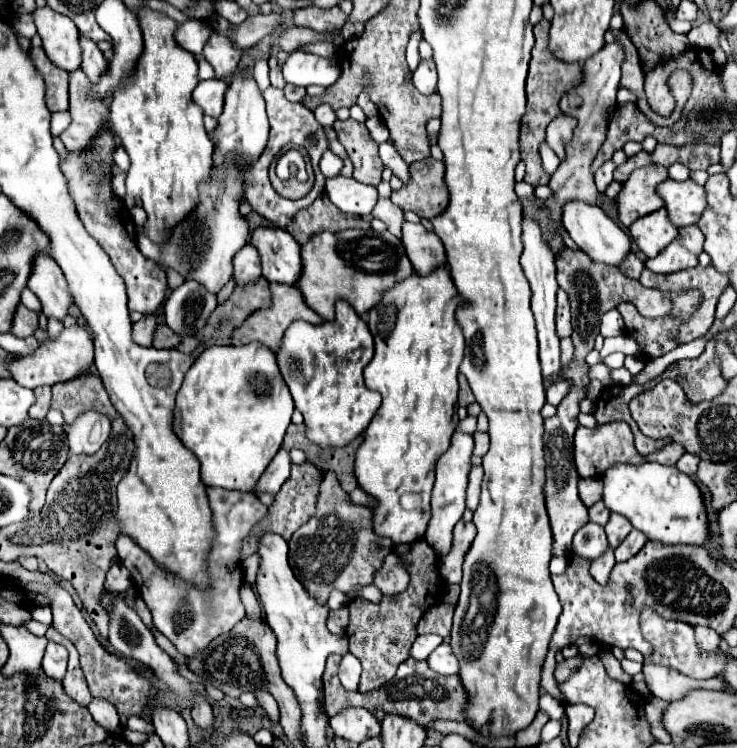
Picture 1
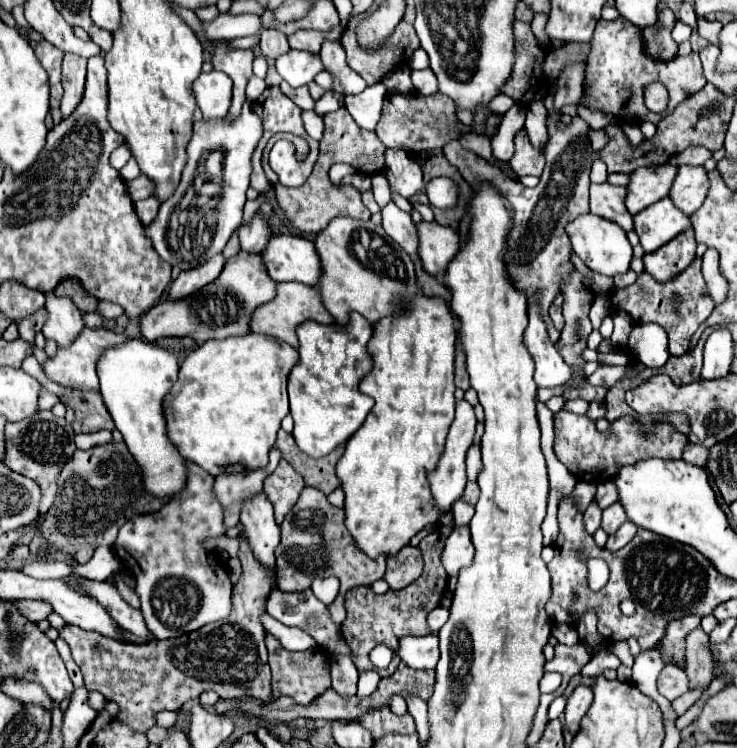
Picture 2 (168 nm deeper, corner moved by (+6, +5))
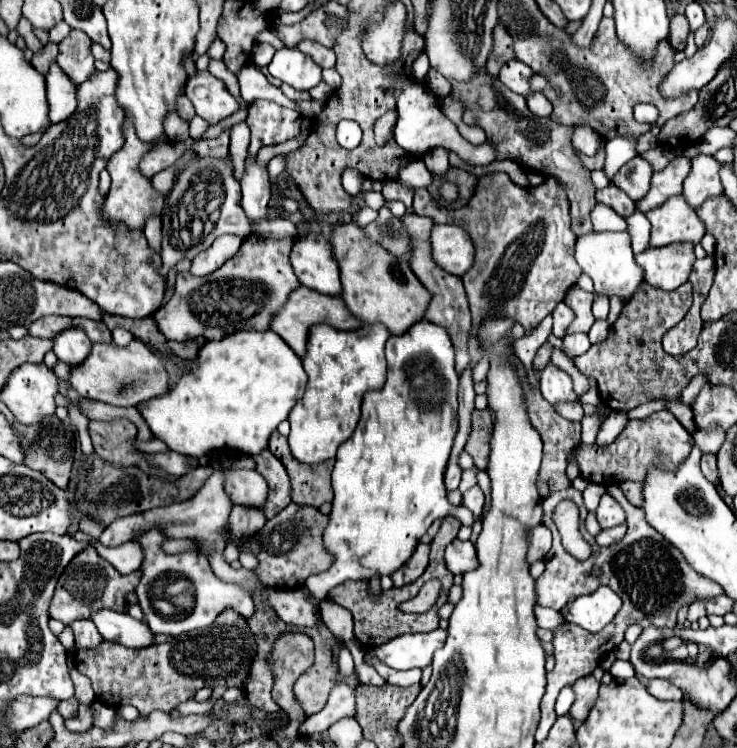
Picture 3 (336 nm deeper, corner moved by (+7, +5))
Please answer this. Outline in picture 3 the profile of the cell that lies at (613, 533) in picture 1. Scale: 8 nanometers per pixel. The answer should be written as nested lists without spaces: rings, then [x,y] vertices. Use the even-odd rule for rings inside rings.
[[[609,494],[601,496],[601,502],[597,506],[597,522],[601,524],[601,528],[613,528],[613,526],[619,526],[625,522],[623,508]]]

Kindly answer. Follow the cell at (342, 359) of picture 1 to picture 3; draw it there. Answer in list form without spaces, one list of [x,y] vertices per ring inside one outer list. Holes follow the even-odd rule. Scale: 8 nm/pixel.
[[[317,324],[309,332],[309,350],[303,358],[303,368],[309,376],[305,394],[289,412],[291,434],[289,450],[295,460],[319,464],[335,458],[337,448],[351,438],[365,392],[381,390],[385,384],[385,342],[391,332],[381,324],[365,326],[353,332],[337,330],[327,324]]]

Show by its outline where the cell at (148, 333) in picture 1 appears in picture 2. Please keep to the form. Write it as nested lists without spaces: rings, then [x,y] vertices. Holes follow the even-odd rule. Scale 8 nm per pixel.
[[[240,252],[236,258],[230,258],[220,274],[210,286],[204,286],[198,294],[192,294],[186,300],[162,300],[152,306],[146,314],[140,316],[140,334],[148,342],[162,337],[188,337],[204,344],[206,340],[222,340],[228,336],[248,334],[248,322],[254,308],[270,302],[274,298],[276,282],[266,274],[262,258],[254,254]]]

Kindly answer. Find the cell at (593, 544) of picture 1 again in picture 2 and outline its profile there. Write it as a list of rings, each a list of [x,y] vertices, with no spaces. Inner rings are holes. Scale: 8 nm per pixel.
[[[592,502],[592,506],[584,512],[584,528],[586,528],[586,532],[588,534],[594,534],[598,528],[600,528],[600,510],[594,506],[594,502]]]

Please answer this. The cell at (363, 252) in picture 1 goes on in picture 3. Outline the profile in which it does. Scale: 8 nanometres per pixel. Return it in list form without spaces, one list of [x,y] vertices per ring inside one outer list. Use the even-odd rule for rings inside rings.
[[[355,222],[339,224],[331,236],[331,244],[341,268],[341,298],[357,318],[365,324],[383,322],[395,336],[405,334],[413,324],[423,320],[431,292],[419,282],[407,262],[391,258],[387,250],[381,250],[375,242],[371,244]]]

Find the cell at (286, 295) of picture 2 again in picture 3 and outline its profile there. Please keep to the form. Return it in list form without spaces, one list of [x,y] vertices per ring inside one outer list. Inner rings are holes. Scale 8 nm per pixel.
[[[299,286],[291,296],[289,296],[289,302],[279,310],[279,314],[273,318],[271,322],[271,328],[273,332],[277,332],[301,358],[305,356],[307,352],[307,336],[309,336],[309,328],[315,326],[315,324],[329,324],[333,328],[339,328],[339,330],[355,330],[355,328],[361,328],[361,320],[357,318],[355,322],[355,316],[347,310],[345,302],[339,298],[339,296],[327,296],[327,294],[319,294],[315,290],[309,290],[305,286]]]

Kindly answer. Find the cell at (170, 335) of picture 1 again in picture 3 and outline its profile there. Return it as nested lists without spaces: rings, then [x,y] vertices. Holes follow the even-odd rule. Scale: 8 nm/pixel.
[[[187,340],[187,342],[169,342],[169,348],[185,358],[185,360],[195,360],[197,358],[197,352],[199,352],[199,342],[197,340]]]

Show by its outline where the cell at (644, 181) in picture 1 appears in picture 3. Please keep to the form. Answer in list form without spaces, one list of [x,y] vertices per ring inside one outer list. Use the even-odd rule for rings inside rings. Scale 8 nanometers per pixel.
[[[685,156],[673,158],[667,164],[667,168],[653,174],[651,190],[647,192],[645,198],[641,198],[637,202],[637,208],[641,212],[649,212],[651,208],[657,208],[663,202],[667,202],[671,196],[681,194],[683,192],[683,180],[687,178],[689,170],[691,170],[691,160],[689,158],[685,158]]]

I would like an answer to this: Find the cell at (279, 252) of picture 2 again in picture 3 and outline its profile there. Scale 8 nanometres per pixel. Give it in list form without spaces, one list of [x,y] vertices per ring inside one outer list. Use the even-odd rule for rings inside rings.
[[[307,234],[297,238],[293,252],[291,252],[291,266],[299,278],[299,282],[311,290],[317,290],[321,294],[329,296],[341,296],[341,280],[339,280],[339,264],[333,256],[333,246],[323,234]]]

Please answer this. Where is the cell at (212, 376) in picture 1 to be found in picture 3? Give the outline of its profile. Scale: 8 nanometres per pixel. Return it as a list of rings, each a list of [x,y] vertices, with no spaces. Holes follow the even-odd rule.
[[[241,330],[223,340],[207,342],[201,350],[189,374],[185,374],[171,394],[161,398],[145,400],[135,408],[145,418],[153,436],[163,440],[173,452],[195,456],[205,460],[215,450],[235,450],[243,454],[259,454],[267,448],[267,440],[271,432],[283,422],[289,410],[303,396],[307,384],[307,374],[301,366],[301,358],[293,352],[293,348],[273,330],[257,332],[257,330]]]

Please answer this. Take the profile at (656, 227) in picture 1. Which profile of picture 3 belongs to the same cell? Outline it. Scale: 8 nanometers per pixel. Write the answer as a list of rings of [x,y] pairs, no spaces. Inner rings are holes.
[[[673,196],[661,208],[649,210],[647,218],[653,226],[649,246],[667,246],[673,242],[699,244],[705,236],[705,224],[683,196]]]

